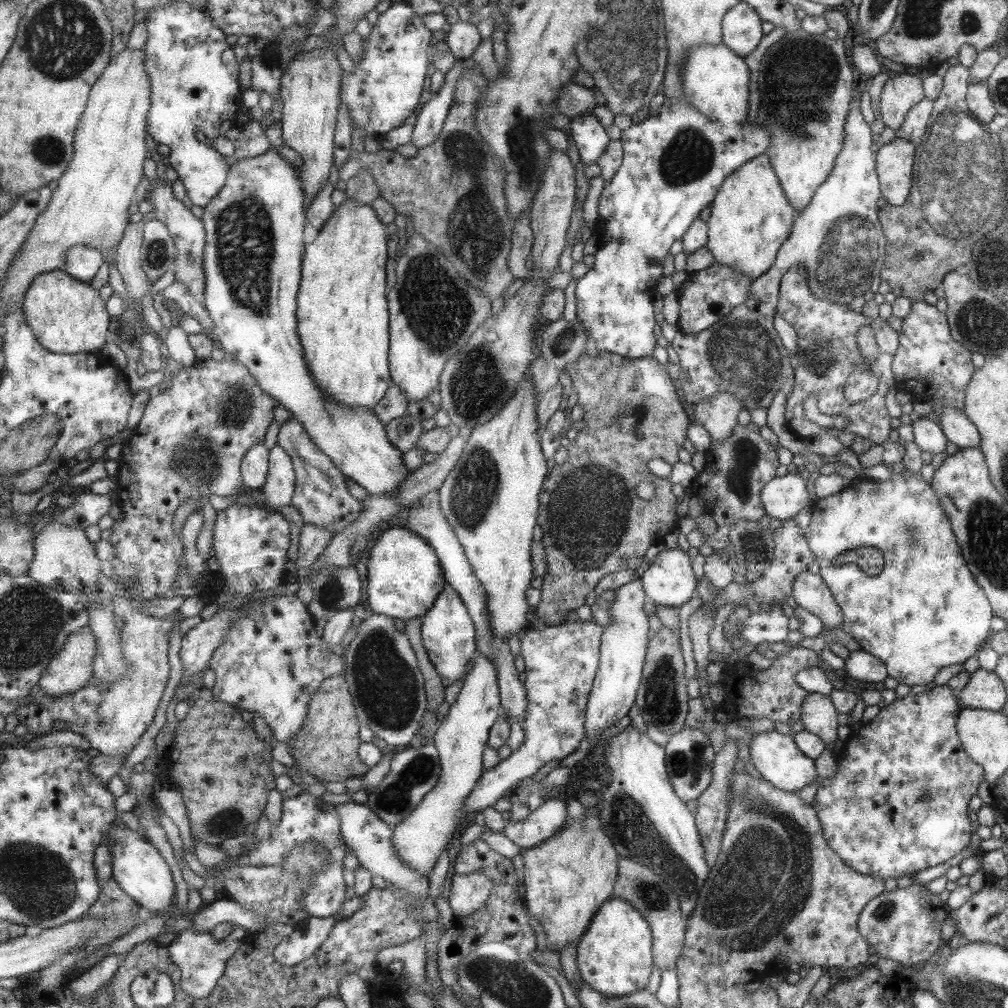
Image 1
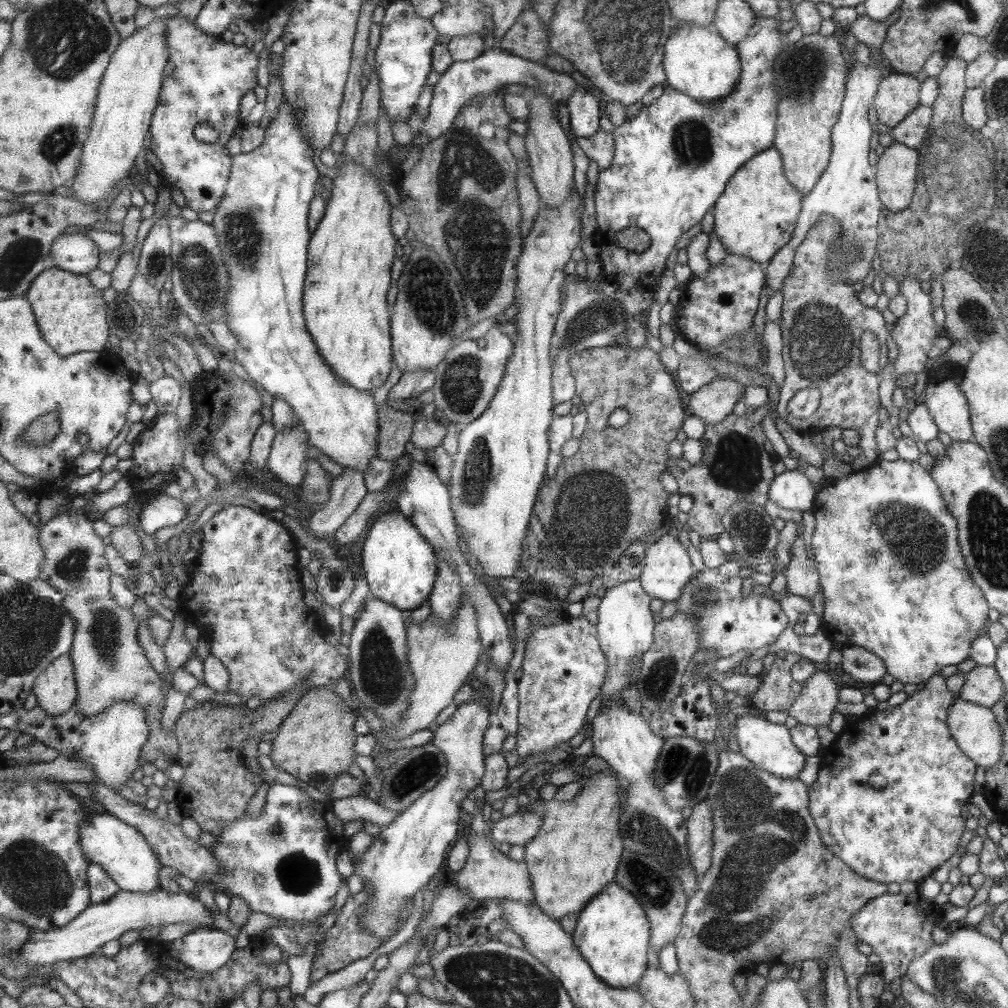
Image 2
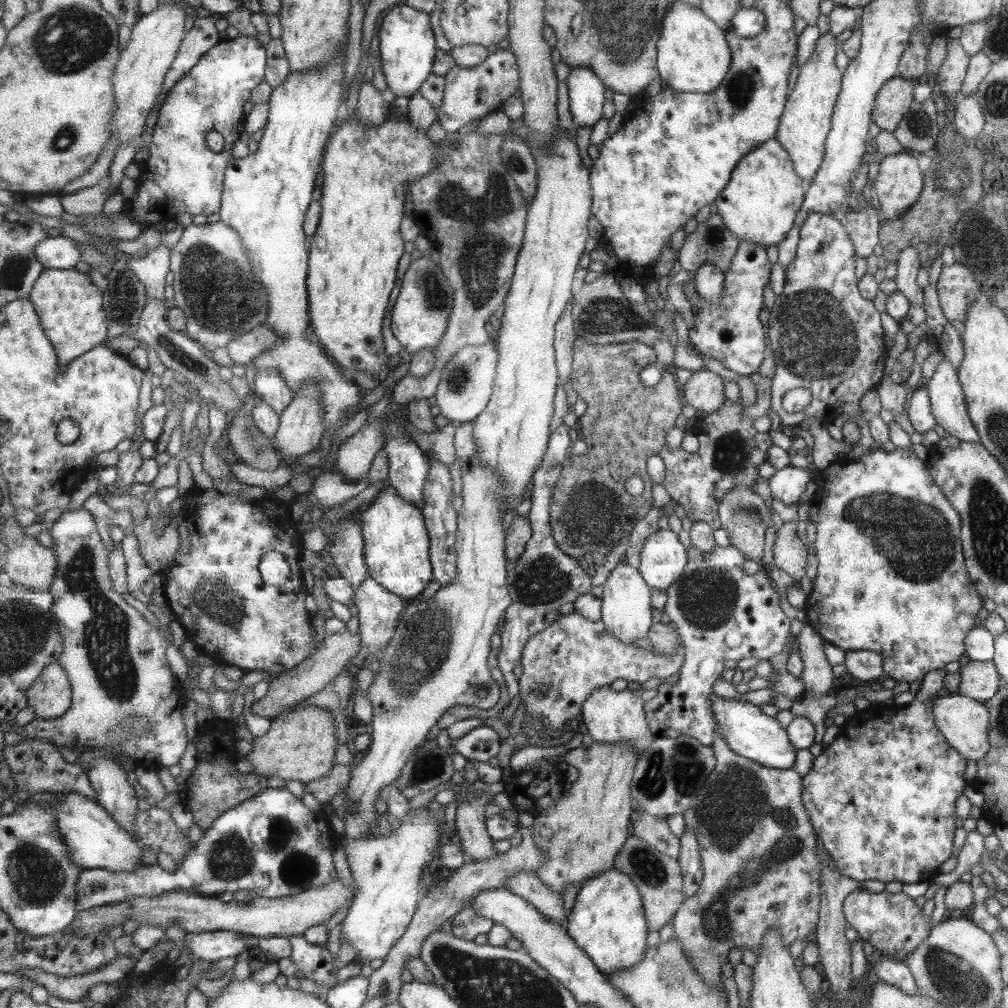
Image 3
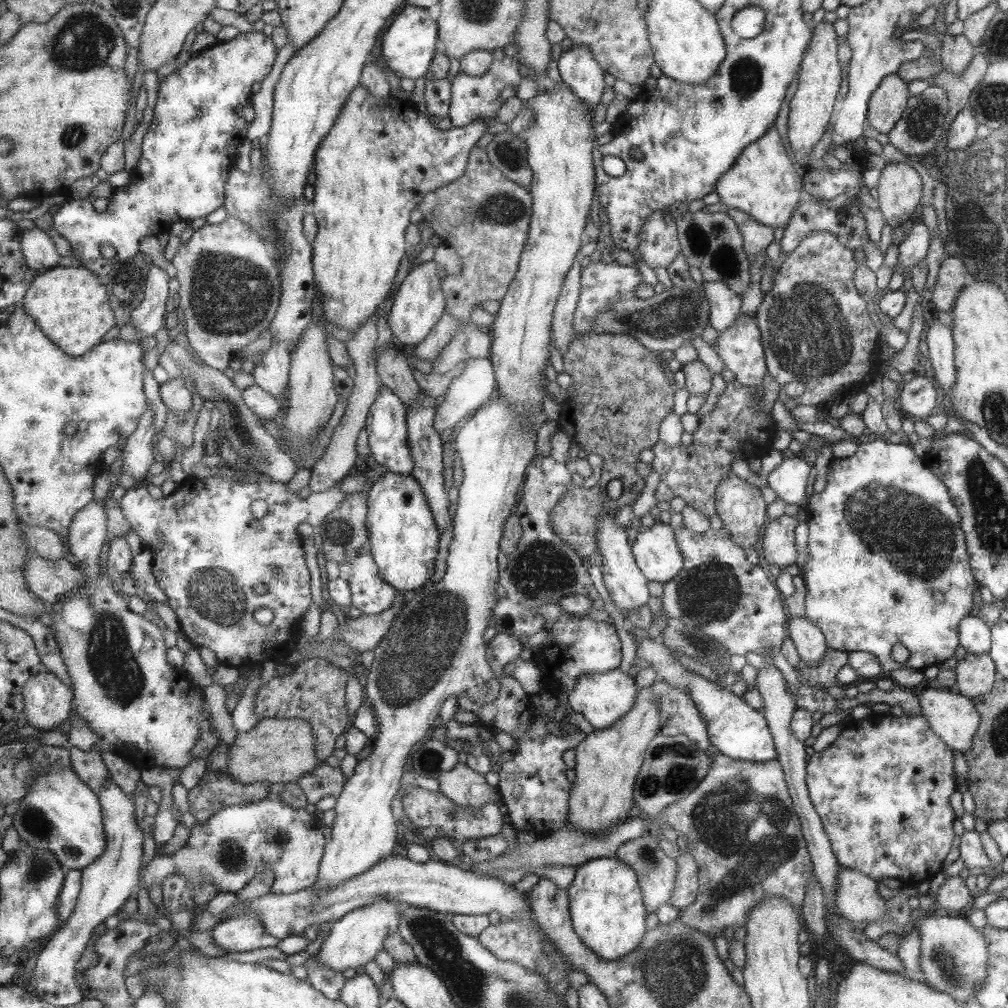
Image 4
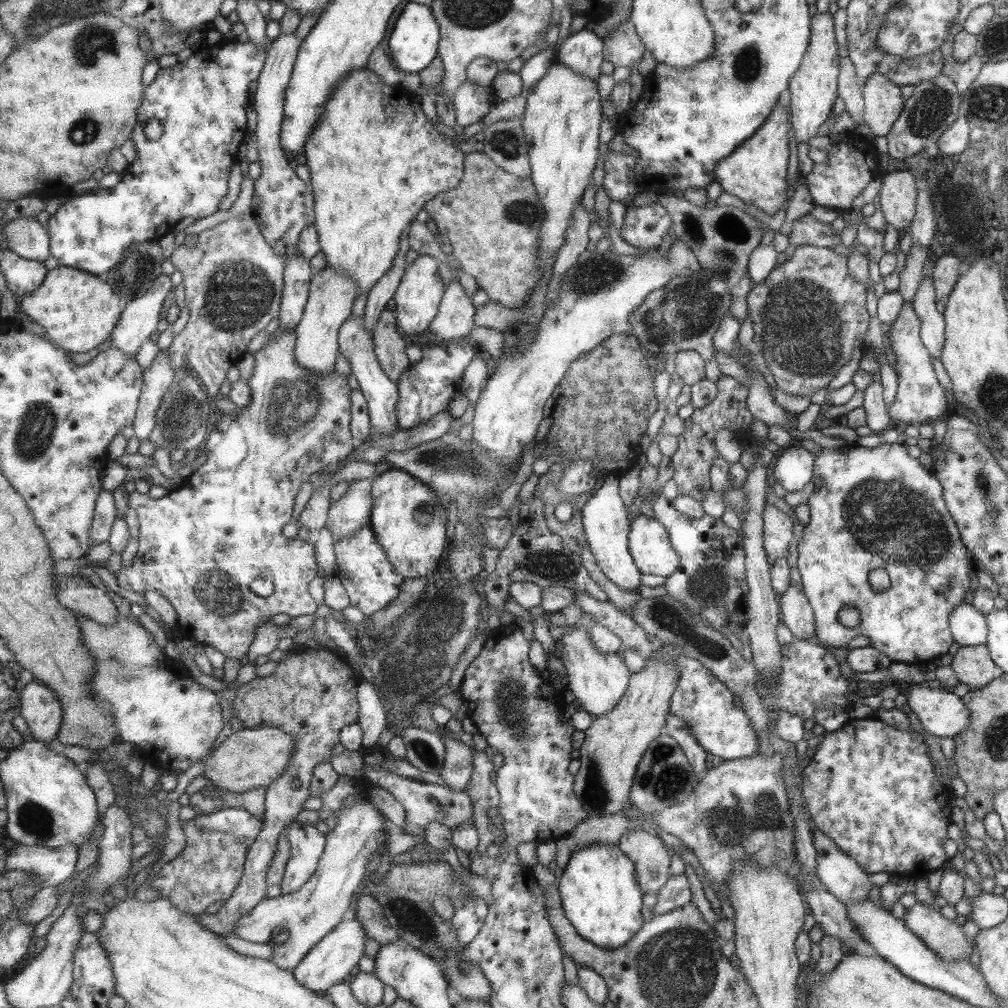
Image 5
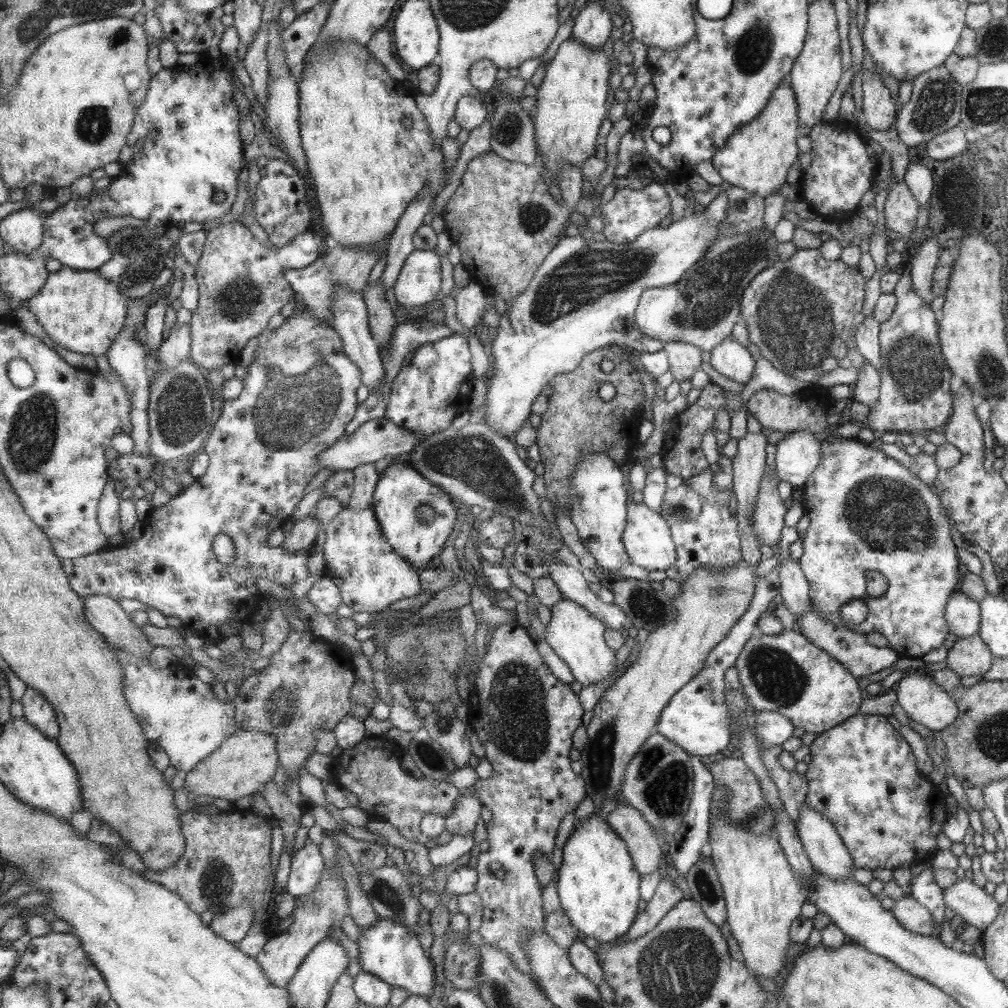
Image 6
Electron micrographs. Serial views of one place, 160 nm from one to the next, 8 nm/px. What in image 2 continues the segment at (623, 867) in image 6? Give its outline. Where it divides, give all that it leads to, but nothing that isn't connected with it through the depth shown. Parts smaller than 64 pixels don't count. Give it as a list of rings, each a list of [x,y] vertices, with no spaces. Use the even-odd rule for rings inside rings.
[[[610,882],[579,911],[571,934],[575,948],[590,965],[598,980],[611,988],[635,988],[645,972],[645,952],[649,938],[649,922],[641,906],[626,889]]]

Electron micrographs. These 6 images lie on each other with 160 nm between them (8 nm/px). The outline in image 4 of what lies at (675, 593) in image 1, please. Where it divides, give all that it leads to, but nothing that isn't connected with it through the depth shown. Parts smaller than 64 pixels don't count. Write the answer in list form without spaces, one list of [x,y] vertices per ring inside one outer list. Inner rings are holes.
[[[653,524],[636,534],[631,544],[635,564],[647,580],[666,583],[682,570],[682,553],[668,524]]]

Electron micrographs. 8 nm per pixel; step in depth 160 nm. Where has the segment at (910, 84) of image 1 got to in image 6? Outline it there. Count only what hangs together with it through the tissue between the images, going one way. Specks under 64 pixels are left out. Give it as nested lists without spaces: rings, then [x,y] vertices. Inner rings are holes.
[[[863,70],[861,74],[862,114],[873,130],[887,130],[895,118],[895,103],[881,82],[879,73]]]

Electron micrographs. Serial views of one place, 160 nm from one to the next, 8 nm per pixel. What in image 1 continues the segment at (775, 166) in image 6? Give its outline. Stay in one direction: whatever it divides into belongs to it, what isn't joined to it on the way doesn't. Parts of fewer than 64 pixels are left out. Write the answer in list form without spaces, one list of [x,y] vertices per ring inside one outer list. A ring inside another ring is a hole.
[[[765,153],[755,156],[726,177],[709,210],[705,247],[710,249],[714,262],[737,269],[752,280],[773,266],[779,247],[790,236],[795,216]]]

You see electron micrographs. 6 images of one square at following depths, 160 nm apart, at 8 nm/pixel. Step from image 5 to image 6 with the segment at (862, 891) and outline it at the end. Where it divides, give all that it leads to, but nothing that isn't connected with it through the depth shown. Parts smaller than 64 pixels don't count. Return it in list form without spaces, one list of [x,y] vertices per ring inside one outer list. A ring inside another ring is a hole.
[[[804,802],[798,808],[796,833],[817,874],[825,874],[831,880],[851,877],[853,862],[835,827],[828,818],[810,809]]]

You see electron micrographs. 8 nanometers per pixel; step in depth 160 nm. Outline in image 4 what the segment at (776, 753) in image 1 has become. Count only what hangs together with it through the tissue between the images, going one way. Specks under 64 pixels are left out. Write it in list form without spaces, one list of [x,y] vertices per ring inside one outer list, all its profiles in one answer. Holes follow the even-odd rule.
[[[636,637],[634,644],[635,657],[648,662],[651,670],[654,670],[657,677],[664,680],[668,686],[678,688],[679,691],[684,690],[689,695],[694,702],[700,721],[705,724],[709,742],[716,752],[743,761],[766,762],[767,759],[774,758],[776,755],[774,744],[766,725],[765,716],[760,711],[753,710],[742,697],[733,695],[720,683],[710,682],[687,670],[677,659],[673,658],[673,654],[660,639]]]

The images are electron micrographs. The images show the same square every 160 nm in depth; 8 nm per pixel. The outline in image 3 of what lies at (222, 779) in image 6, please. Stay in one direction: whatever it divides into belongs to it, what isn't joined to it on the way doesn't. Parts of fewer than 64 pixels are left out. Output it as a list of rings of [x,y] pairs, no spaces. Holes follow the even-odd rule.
[[[305,705],[271,720],[269,730],[254,737],[252,751],[245,758],[254,767],[254,774],[265,778],[277,776],[283,780],[298,780],[304,784],[321,780],[334,767],[337,754],[335,720],[327,708]]]

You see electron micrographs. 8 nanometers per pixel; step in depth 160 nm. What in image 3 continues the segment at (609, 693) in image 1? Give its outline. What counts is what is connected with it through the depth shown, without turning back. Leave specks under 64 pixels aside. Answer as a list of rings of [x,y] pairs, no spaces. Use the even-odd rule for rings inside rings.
[[[625,557],[620,561],[606,577],[602,586],[602,605],[600,608],[600,621],[605,625],[606,631],[623,644],[631,646],[632,640],[643,638],[650,630],[651,606],[649,606],[649,586],[642,579],[638,569],[625,562]]]

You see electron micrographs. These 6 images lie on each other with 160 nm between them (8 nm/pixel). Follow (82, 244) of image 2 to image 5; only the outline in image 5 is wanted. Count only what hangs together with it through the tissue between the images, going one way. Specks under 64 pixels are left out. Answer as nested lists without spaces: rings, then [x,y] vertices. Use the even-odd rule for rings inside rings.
[[[35,217],[16,218],[4,227],[3,233],[7,236],[8,248],[19,257],[42,264],[52,255],[49,228]]]

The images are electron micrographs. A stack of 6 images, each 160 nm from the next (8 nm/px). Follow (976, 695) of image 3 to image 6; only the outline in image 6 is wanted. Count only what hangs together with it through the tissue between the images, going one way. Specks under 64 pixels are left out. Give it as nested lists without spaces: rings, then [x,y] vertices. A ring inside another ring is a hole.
[[[977,633],[957,638],[952,645],[945,661],[958,677],[985,674],[993,664],[993,654]]]

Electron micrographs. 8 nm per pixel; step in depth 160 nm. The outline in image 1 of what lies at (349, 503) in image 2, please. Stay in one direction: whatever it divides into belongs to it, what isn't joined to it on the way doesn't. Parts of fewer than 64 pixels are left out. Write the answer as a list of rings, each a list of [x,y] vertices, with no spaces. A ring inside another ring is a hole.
[[[304,524],[299,538],[299,551],[296,568],[312,566],[318,561],[330,545],[334,534],[325,527],[314,524]]]

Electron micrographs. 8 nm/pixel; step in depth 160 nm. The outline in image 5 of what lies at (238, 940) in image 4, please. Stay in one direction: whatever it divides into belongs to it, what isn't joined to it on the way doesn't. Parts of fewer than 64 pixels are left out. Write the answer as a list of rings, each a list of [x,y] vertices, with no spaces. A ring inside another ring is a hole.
[[[363,781],[361,794],[363,794],[364,800],[360,800],[355,806],[343,808],[336,815],[337,825],[326,834],[326,851],[319,863],[318,871],[315,872],[311,880],[299,891],[285,891],[277,897],[265,897],[259,906],[253,910],[253,913],[249,917],[243,917],[239,921],[239,925],[236,926],[233,935],[251,942],[261,943],[273,940],[277,927],[283,927],[289,931],[290,937],[284,943],[274,944],[272,948],[272,960],[275,961],[275,964],[279,965],[279,968],[294,971],[327,935],[330,935],[339,924],[347,920],[345,917],[349,914],[349,910],[351,911],[351,904],[353,904],[351,900],[353,900],[355,892],[361,891],[360,885],[366,878],[367,862],[375,854],[383,855],[385,853],[388,834],[384,830],[378,810],[370,803],[368,791],[370,789],[371,787]]]

